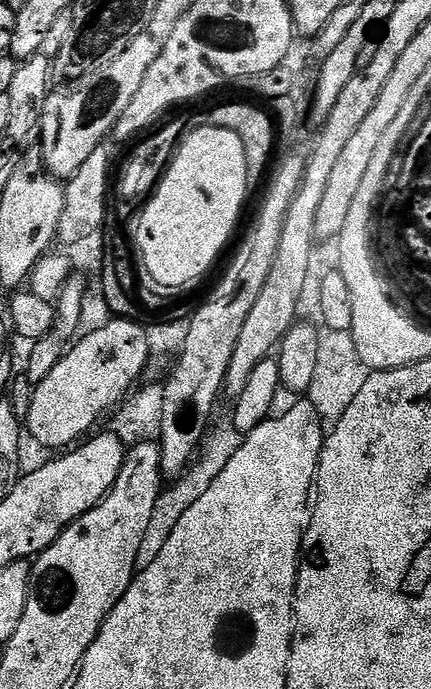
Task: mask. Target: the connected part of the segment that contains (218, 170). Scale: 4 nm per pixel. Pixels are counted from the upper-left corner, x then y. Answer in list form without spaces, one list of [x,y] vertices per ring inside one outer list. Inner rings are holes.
[[[209,124],[199,127],[179,141],[180,149],[160,189],[139,209],[135,221],[139,267],[160,290],[184,288],[211,270],[240,220],[244,199],[250,195],[246,150],[242,150],[238,134]]]

